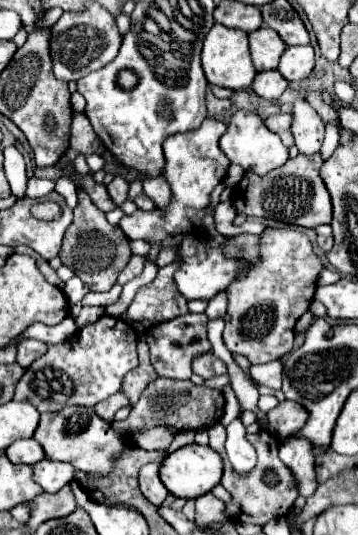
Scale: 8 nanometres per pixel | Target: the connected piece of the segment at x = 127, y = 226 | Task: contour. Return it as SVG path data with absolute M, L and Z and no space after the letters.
M210 117L190 133L176 133L168 137L164 141L166 163L162 169L162 177L172 189L170 203L166 205L166 209L136 211L132 215L122 217L122 221L118 223L128 239L146 239L150 241L150 245L160 249L176 245L176 259L180 267L174 273L174 281L188 301L210 301L214 295L218 295L238 277L242 277L248 265L246 259L234 259L226 255L224 247L230 243L232 237L216 231L214 209L210 207L212 189L226 177L226 171L230 167L230 161L218 147L218 139L224 131L226 125Z

